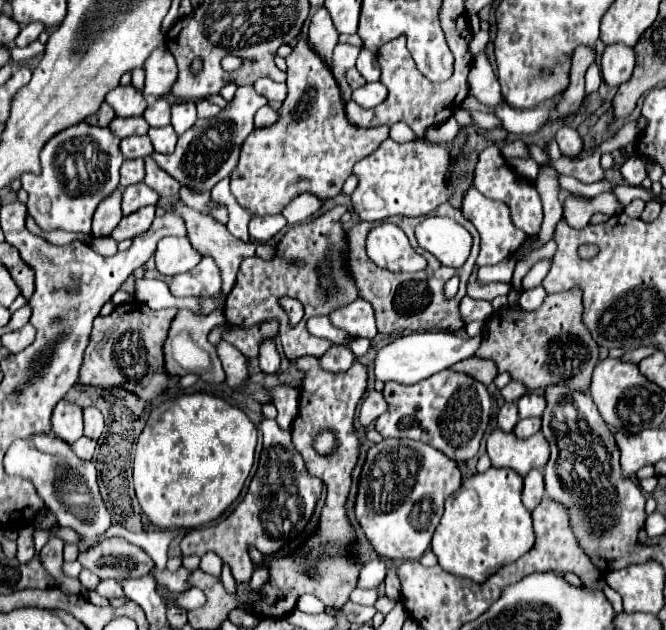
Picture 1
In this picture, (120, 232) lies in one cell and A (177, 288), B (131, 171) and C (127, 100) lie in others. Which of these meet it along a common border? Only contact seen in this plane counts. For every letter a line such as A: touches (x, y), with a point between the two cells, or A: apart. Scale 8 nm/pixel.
A: apart
B: apart
C: apart

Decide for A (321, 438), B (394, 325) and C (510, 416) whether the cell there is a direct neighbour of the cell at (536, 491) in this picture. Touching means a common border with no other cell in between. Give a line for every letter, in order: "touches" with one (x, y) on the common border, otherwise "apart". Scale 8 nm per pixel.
A: apart
B: apart
C: apart

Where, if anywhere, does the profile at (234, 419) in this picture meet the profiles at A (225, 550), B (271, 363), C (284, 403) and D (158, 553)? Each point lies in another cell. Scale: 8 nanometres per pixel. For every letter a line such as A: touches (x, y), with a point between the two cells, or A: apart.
A: touches (215, 521)
B: apart
C: apart
D: touches (170, 529)

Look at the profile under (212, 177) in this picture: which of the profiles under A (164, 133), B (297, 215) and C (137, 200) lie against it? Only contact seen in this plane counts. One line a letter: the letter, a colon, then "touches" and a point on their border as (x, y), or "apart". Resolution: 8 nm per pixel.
A: touches (168, 153)
B: apart
C: apart

